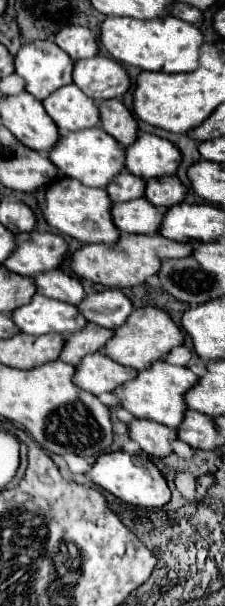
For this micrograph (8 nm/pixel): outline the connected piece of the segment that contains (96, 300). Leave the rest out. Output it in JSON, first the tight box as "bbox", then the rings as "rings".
{"bbox":[78,290,132,328],"rings":[[[102,290],[88,294],[78,306],[80,314],[102,328],[118,328],[132,312],[132,302],[120,290]]]}

